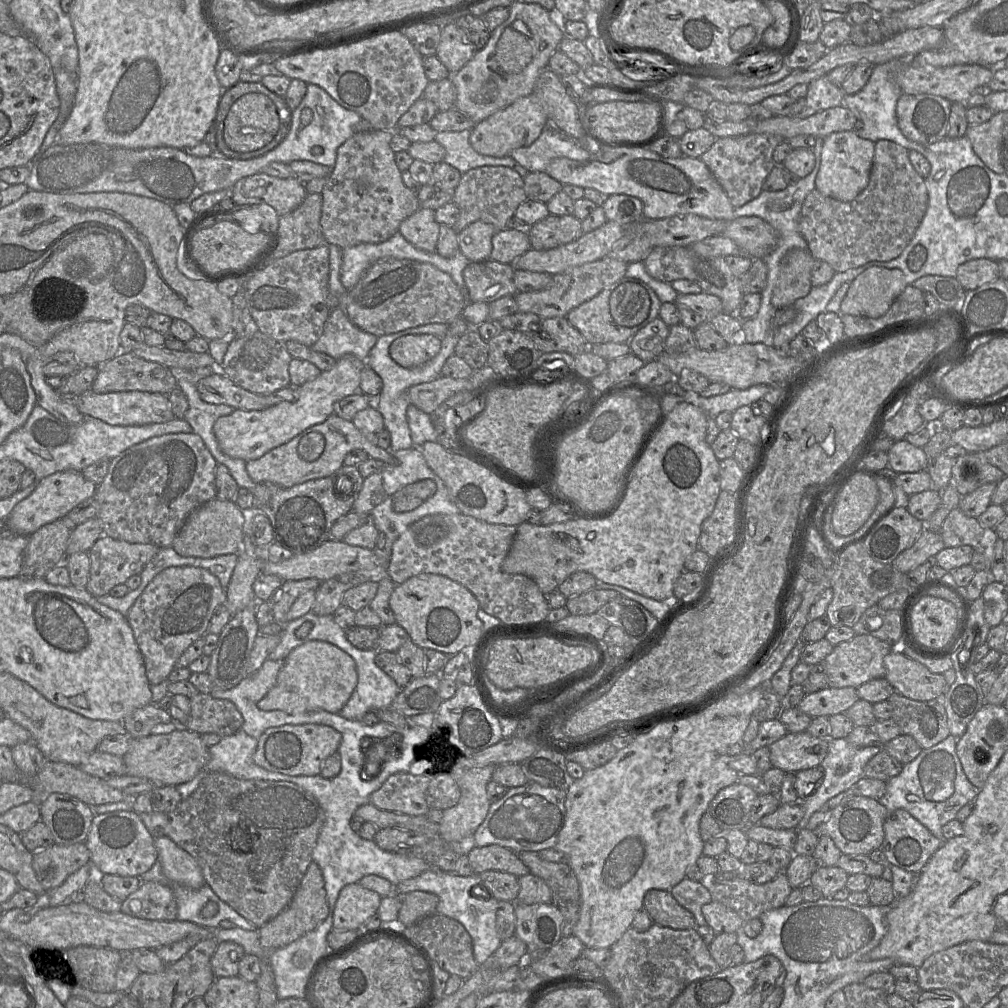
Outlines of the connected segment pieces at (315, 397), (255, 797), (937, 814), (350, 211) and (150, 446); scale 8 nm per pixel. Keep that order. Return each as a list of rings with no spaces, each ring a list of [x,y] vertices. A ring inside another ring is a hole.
[[[352,354],[336,360],[334,366],[322,371],[315,379],[296,388],[294,401],[283,401],[262,410],[235,409],[214,423],[214,435],[223,453],[244,461],[255,460],[300,434],[307,428],[324,422],[334,413],[334,404],[346,396],[359,392],[360,376],[366,361]]]
[[[226,772],[208,773],[190,797],[168,813],[167,835],[198,862],[205,883],[256,929],[291,902],[307,868],[326,815],[318,800],[287,781],[246,780]]]
[[[950,734],[943,741],[928,749],[922,749],[911,762],[904,764],[899,775],[886,783],[884,795],[879,799],[888,814],[905,809],[943,842],[946,840],[942,827],[957,817],[958,811],[968,803],[973,803],[979,790],[964,773],[956,752],[957,738]]]
[[[387,130],[356,132],[337,149],[335,165],[321,192],[320,225],[328,244],[345,249],[361,243],[382,243],[397,233],[401,222],[420,208],[416,194],[403,183],[395,153],[390,147],[392,134],[393,131]]]
[[[194,432],[164,434],[149,438],[126,449],[110,460],[107,474],[103,482],[97,487],[94,495],[100,505],[97,517],[102,523],[103,534],[129,543],[153,544],[159,548],[171,547],[173,540],[181,530],[188,516],[206,502],[216,498],[215,475],[217,465],[218,462],[210,453],[202,438]]]

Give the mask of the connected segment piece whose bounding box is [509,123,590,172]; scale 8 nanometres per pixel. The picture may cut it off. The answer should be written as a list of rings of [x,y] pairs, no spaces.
[[[549,123],[531,145],[518,148],[509,156],[528,172],[545,172],[555,158],[586,162],[590,159],[590,152]]]

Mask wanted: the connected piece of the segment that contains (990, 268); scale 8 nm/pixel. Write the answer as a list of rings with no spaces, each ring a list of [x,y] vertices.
[[[987,258],[969,260],[957,268],[956,279],[965,291],[974,290],[998,278],[998,261]]]

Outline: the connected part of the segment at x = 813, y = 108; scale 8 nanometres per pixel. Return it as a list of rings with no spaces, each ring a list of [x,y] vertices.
[[[827,76],[817,78],[808,84],[806,106],[797,118],[808,118],[819,111],[841,106],[844,95],[841,86],[830,82]]]

